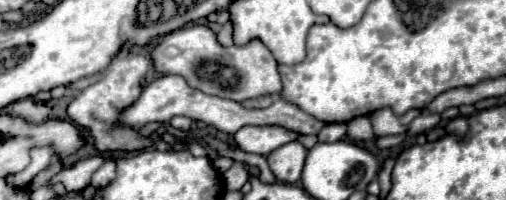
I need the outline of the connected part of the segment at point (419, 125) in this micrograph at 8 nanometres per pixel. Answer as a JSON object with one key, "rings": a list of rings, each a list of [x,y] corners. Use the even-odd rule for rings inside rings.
{"rings":[[[422,114],[422,116],[418,116],[416,120],[412,120],[410,122],[410,126],[406,128],[406,132],[408,134],[420,134],[420,132],[428,132],[428,130],[432,130],[436,124],[440,122],[440,114]]]}

